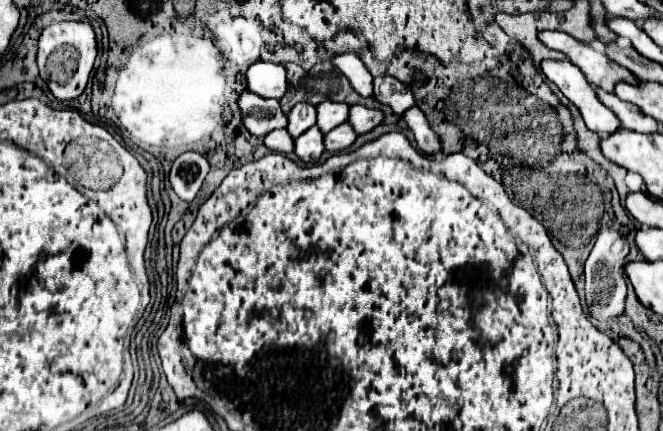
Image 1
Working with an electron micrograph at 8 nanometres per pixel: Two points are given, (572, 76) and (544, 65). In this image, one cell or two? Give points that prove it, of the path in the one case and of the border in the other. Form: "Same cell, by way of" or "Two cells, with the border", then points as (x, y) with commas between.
Same cell, by way of (558, 68)

